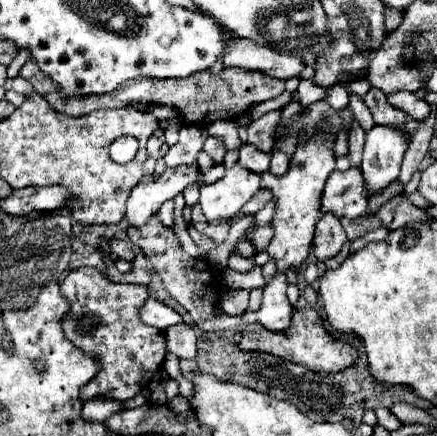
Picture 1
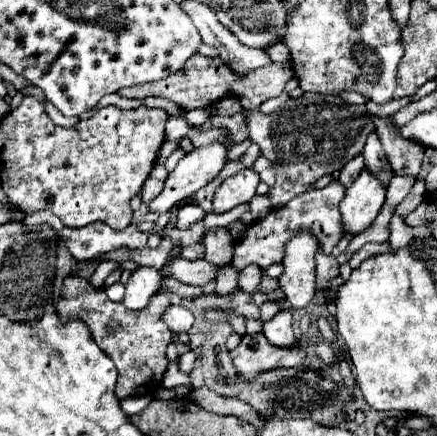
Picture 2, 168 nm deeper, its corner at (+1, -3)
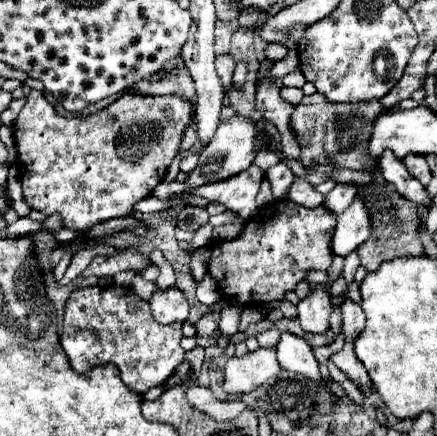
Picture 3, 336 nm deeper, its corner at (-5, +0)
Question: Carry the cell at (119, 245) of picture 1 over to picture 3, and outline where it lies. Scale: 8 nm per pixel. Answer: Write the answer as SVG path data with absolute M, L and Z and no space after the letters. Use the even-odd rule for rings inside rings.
M170 286L166 290L156 290L152 298L148 300L152 316L160 324L172 324L172 322L186 322L188 318L188 300L184 298L182 290L176 286Z

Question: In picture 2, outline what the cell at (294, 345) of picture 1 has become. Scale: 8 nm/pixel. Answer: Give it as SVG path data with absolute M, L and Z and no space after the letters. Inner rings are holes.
M262 333L246 335L236 349L230 351L234 369L238 377L244 377L246 381L256 379L262 371L280 369L280 367L296 367L304 359L304 345L296 343L290 349L274 347L266 341Z

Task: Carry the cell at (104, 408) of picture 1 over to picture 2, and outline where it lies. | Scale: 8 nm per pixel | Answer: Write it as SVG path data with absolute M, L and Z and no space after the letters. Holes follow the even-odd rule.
M126 397L122 401L122 409L124 413L134 415L134 413L140 413L148 403L150 403L150 397Z

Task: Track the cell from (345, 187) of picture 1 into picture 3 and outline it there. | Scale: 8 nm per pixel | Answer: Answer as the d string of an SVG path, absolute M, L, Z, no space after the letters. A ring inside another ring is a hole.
M278 204L276 207L264 208L264 214L250 220L242 234L234 240L214 240L210 244L210 264L208 274L218 282L222 294L226 298L234 298L240 304L264 304L270 300L282 300L286 290L294 290L294 286L304 278L308 270L328 270L332 264L332 236L336 228L338 216L330 212L324 204L316 208L306 208L300 204Z

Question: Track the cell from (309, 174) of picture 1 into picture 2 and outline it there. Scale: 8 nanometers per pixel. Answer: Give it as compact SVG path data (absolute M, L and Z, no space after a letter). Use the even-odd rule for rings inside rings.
M298 233L286 245L286 257L282 261L284 275L278 279L280 289L286 293L292 307L302 309L314 299L316 291L316 239L310 233Z

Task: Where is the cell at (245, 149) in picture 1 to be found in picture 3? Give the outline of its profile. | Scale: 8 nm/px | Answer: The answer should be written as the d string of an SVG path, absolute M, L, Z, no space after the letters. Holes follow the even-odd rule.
M276 164L270 170L266 170L266 180L272 184L272 192L274 192L276 200L280 200L286 194L288 186L292 184L292 178L294 178L294 174L290 172L290 168L286 164Z

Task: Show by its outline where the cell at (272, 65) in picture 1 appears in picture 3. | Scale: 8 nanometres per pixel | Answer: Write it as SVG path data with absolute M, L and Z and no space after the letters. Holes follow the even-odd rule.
M238 62L236 70L234 70L234 78L232 78L234 88L242 88L244 82L246 82L246 76L248 76L248 64L246 62Z

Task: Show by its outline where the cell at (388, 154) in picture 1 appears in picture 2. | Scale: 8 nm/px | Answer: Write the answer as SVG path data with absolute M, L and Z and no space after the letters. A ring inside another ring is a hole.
M364 169L360 177L352 183L352 187L346 189L344 199L340 201L344 233L356 237L362 231L366 231L380 213L384 199L386 199L386 189L372 173Z

